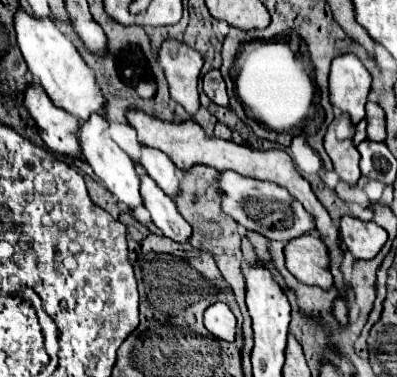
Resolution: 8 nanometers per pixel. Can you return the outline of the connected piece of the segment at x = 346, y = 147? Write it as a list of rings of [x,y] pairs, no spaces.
[[[336,113],[334,121],[330,123],[326,137],[324,137],[324,147],[326,153],[332,159],[332,165],[336,169],[336,173],[340,175],[342,181],[354,185],[360,179],[360,153],[356,149],[356,145],[352,143],[354,137],[354,125],[350,121],[350,117],[346,113]]]

